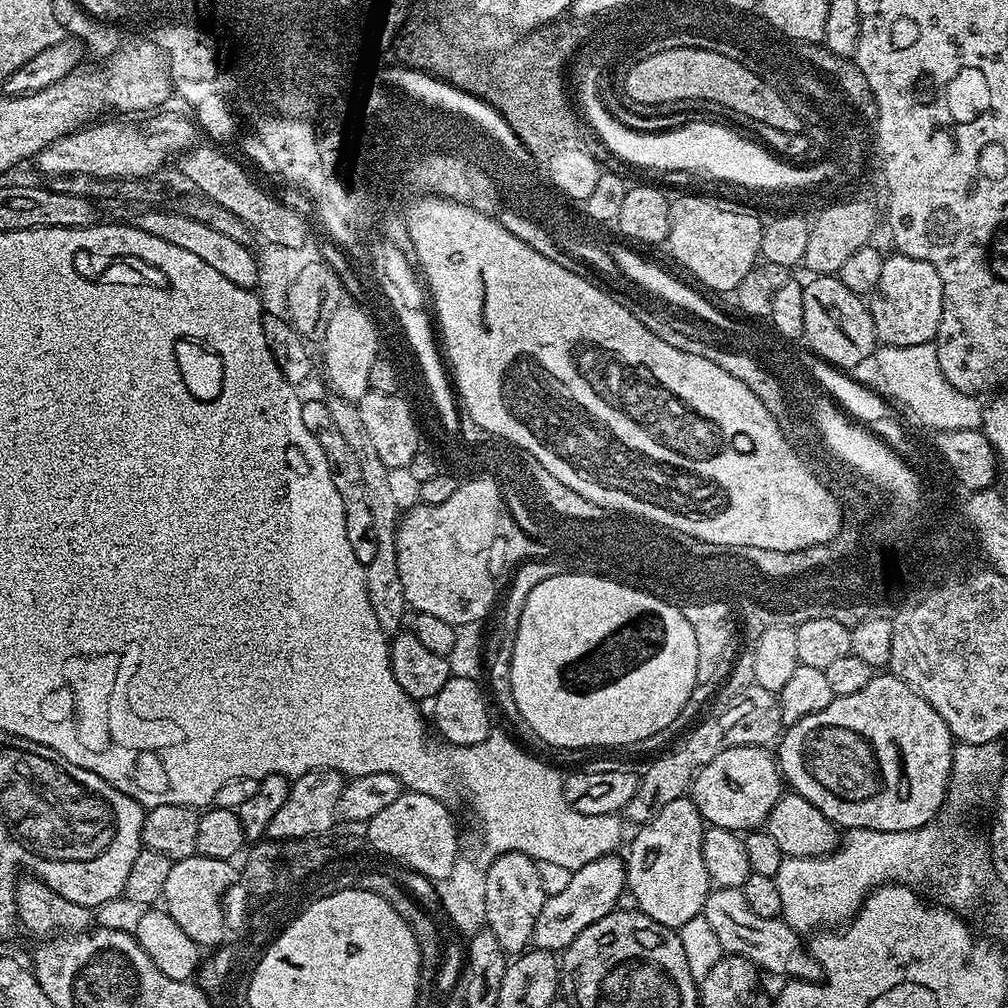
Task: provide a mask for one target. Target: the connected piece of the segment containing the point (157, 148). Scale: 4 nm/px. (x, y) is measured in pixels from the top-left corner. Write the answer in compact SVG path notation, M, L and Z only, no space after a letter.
M168 112L165 116L153 115L145 128L132 124L104 124L96 122L79 128L46 146L34 158L34 164L44 171L45 177L66 174L90 174L98 178L142 178L155 177L156 171L167 160L175 161L181 154L197 147L198 128L191 119Z

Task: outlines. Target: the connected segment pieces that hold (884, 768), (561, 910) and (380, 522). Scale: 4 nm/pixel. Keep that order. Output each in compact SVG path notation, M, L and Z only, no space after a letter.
M884 674L873 675L872 681L870 681L865 688L858 690L858 694L846 694L845 696L837 696L830 702L830 706L826 706L826 710L818 710L818 714L810 714L810 718L802 718L802 722L797 724L787 725L786 731L781 735L778 741L778 747L780 747L780 752L778 751L778 763L780 766L780 774L783 783L787 785L791 791L796 792L802 798L806 798L806 802L814 802L814 806L818 806L818 810L822 810L822 814L826 814L826 818L830 818L832 823L839 826L841 829L847 830L850 828L869 828L870 830L882 830L883 832L909 832L915 828L920 828L924 824L931 824L937 819L938 813L943 809L944 797L948 795L948 779L952 776L952 749L954 747L954 741L952 738L952 731L946 726L946 722L942 722L942 718L937 712L932 709L924 699L919 696L919 694L910 687L906 682L902 682L891 674L885 674L885 676L880 676Z
M619 855L603 856L586 866L575 869L568 885L563 888L559 894L547 897L542 906L542 914L538 914L538 922L534 922L534 934L532 935L532 944L541 952L550 952L553 954L563 953L565 948L586 930L594 922L606 918L616 907L616 899L626 892L626 864L623 859L619 860Z
M332 394L329 397L327 397L326 403L330 410L330 418L334 421L334 426L342 434L342 438L350 445L350 450L353 452L354 458L358 458L358 466L362 470L362 486L366 486L366 502L370 502L370 515L374 522L374 534L378 542L378 551L374 554L374 559L364 569L366 594L370 598L370 606L374 610L374 618L378 618L378 626L382 626L385 634L395 634L405 627L406 616L404 620L404 612L407 613L409 611L409 606L402 594L402 578L398 578L396 527L400 525L402 507L400 508L399 502L396 501L396 492L392 489L393 473L386 466L386 462L382 462L382 457L377 453L370 434L366 431L366 425L362 423L362 414L359 407L353 401L342 398L341 396Z

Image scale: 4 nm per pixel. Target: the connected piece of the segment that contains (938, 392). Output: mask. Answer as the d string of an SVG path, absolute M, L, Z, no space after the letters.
M935 343L901 348L885 344L872 353L870 367L873 368L873 378L880 383L878 388L881 393L887 394L897 405L905 404L926 427L936 428L937 433L962 432L981 427L981 405L976 405L973 397L946 382L938 366Z

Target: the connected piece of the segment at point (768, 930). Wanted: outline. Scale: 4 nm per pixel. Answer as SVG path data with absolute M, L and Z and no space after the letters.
M739 888L713 889L704 903L703 916L714 930L718 942L725 953L746 957L761 971L768 971L778 976L783 973L789 979L806 980L817 983L823 979L823 968L813 958L811 951L802 946L801 935L781 917L761 918L750 910L746 898Z

